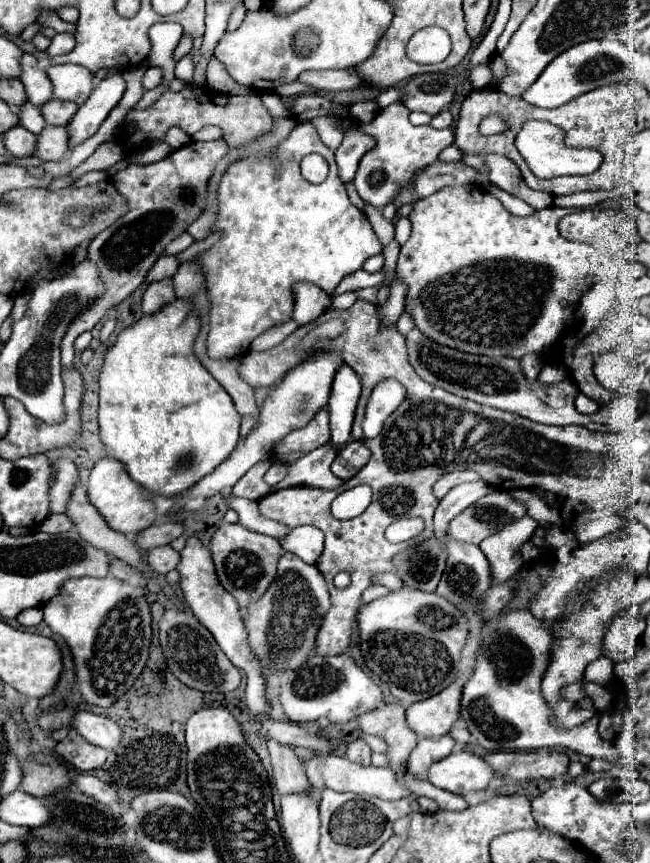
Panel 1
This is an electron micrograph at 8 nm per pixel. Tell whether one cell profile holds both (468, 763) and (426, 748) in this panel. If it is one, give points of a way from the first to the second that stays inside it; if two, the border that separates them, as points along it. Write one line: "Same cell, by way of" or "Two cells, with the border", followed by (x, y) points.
Two cells, with the border (428, 780), (428, 766), (431, 766), (433, 763), (435, 763), (435, 761), (440, 761), (443, 757), (448, 757), (451, 753)

